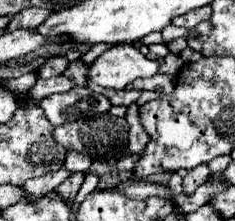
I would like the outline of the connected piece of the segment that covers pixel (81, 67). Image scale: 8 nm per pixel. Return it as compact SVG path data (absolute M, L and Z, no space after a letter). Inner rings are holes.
M73 61L67 69L65 69L65 73L63 73L67 79L71 79L77 87L85 87L87 85L87 67L85 67L85 63L83 61Z

